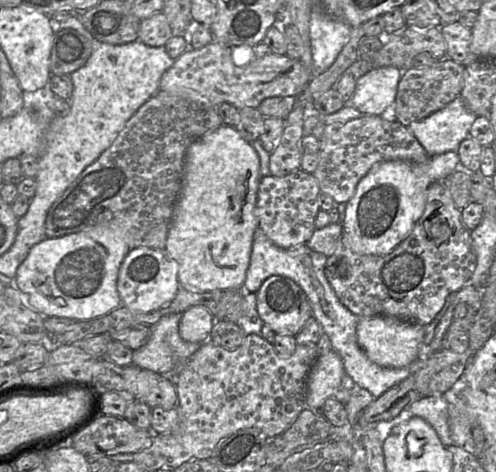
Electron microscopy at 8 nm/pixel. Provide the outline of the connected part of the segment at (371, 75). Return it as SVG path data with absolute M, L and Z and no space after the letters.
M395 66L369 70L357 79L349 104L363 115L389 114L395 103L402 72Z

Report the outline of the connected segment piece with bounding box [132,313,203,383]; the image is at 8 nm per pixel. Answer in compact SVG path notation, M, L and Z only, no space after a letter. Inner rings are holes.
M182 313L170 314L150 326L147 343L133 351L132 364L159 374L168 374L174 383L175 375L185 361L203 343L189 343L181 339L178 326Z

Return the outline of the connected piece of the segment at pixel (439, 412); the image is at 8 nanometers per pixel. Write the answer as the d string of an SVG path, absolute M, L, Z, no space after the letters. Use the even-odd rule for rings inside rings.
M443 395L423 397L408 407L411 416L428 422L438 435L443 446L455 445L451 438L450 405Z

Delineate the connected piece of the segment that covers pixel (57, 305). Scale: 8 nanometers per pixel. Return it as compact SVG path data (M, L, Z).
M96 226L59 238L46 238L35 244L19 265L14 277L15 284L30 305L45 316L78 320L99 318L121 305L117 277L121 263L129 251L127 243L110 227Z

